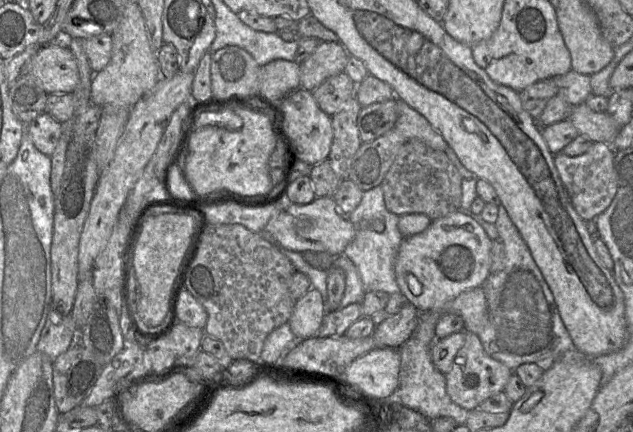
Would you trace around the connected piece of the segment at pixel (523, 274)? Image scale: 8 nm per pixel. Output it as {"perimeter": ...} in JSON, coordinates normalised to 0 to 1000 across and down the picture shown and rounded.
{"perimeter":[[[793,472],[787,477],[787,505],[780,521],[788,539],[790,558],[796,567],[798,595],[793,620],[782,632],[774,632],[760,662],[769,694],[771,738],[763,764],[754,775],[766,815],[806,856],[812,859],[828,840],[845,840],[858,859],[863,859],[893,815],[910,810],[908,801],[883,729],[867,662]]]}

